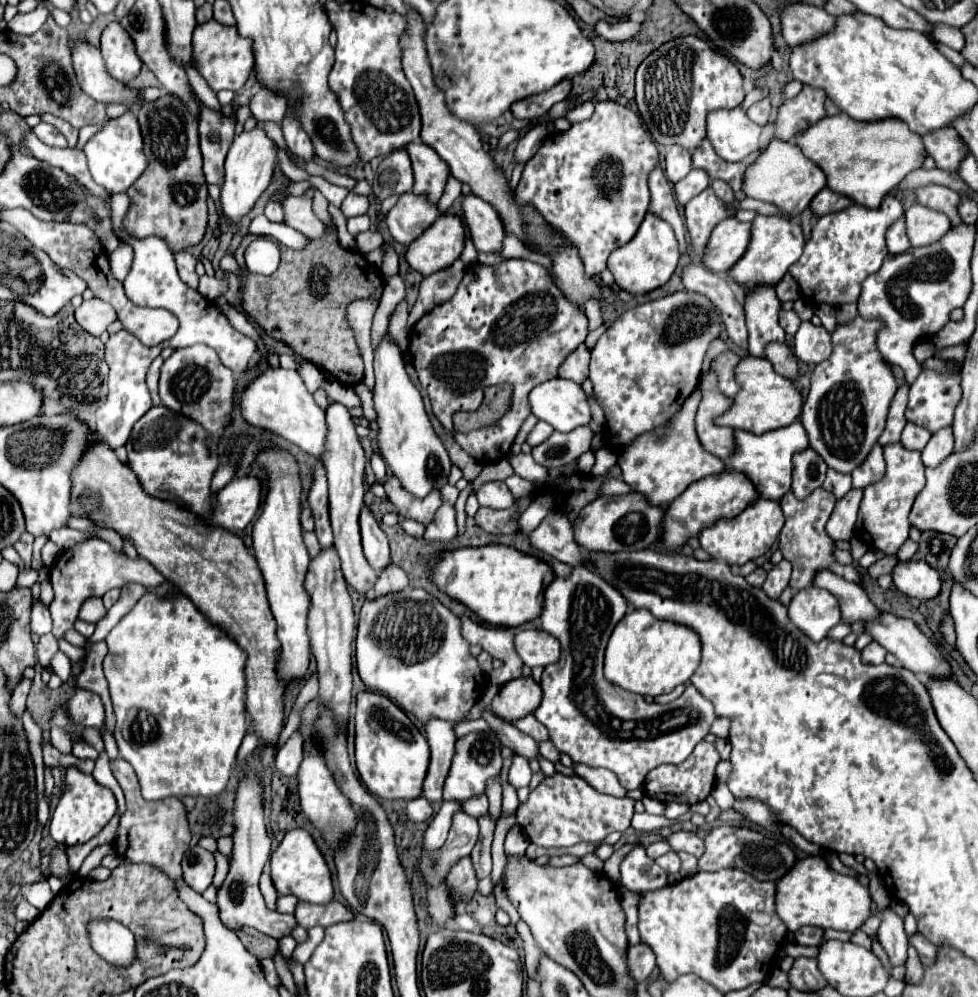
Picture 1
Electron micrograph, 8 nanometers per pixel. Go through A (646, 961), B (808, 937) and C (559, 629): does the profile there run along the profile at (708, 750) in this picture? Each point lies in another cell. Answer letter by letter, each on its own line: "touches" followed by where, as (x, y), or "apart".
A: apart
B: apart
C: touches (670, 763)

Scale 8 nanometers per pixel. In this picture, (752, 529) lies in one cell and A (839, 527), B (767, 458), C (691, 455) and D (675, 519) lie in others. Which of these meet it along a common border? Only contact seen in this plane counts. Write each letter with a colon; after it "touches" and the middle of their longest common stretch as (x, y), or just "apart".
A: apart
B: touches (769, 498)
C: apart
D: touches (728, 517)

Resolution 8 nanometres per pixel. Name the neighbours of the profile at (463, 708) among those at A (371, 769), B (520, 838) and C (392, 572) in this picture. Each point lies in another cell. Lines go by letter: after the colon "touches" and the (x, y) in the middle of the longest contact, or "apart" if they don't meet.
A: touches (397, 705)
B: apart
C: touches (391, 591)

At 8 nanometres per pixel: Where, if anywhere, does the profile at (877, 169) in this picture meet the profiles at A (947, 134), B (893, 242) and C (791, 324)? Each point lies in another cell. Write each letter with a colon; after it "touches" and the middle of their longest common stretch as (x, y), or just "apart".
A: touches (924, 146)
B: apart
C: apart

